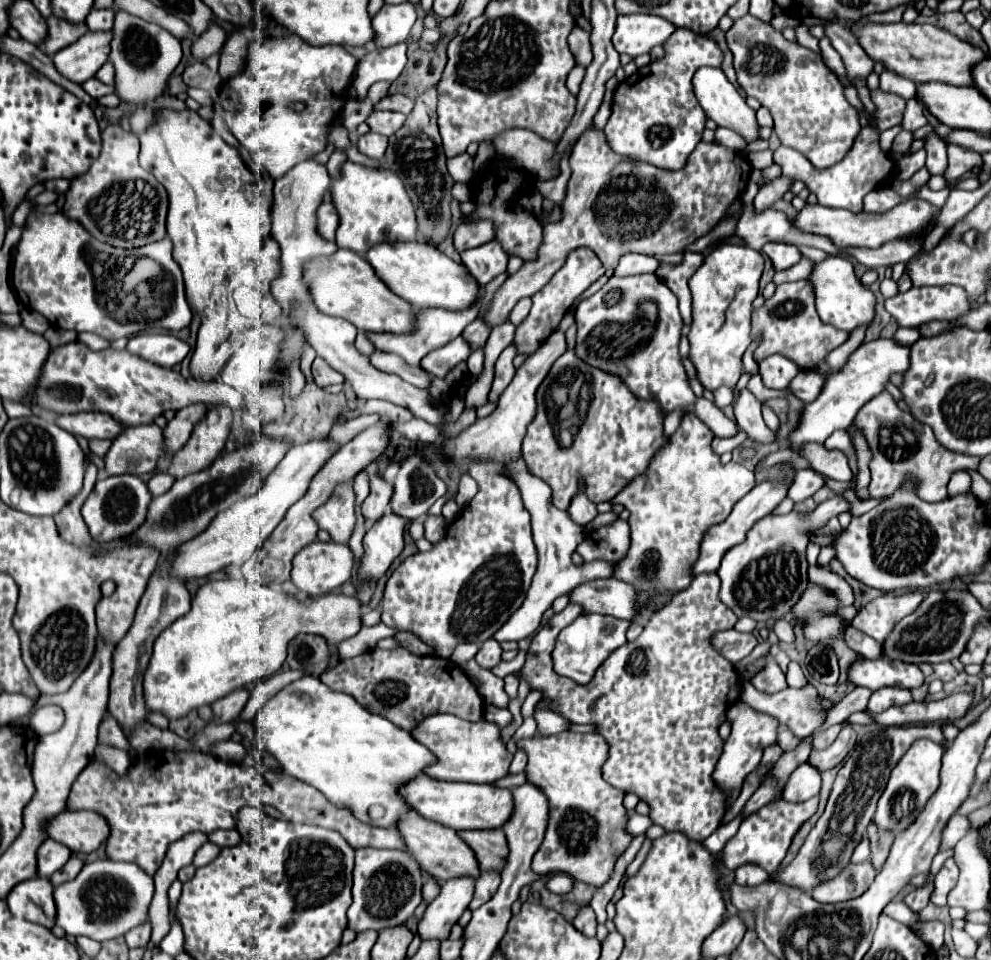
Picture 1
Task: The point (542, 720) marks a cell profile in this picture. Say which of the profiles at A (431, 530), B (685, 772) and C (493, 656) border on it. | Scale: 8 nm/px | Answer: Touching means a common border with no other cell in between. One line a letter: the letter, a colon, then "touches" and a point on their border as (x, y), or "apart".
A: apart
B: touches (561, 716)
C: apart

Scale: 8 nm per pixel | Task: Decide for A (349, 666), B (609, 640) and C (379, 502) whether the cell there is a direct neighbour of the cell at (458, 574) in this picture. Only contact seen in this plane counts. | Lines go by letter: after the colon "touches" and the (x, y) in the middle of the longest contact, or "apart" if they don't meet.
A: touches (442, 656)
B: apart
C: apart

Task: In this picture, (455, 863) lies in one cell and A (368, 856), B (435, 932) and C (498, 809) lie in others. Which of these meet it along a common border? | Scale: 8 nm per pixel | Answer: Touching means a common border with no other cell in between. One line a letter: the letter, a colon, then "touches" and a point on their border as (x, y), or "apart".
A: touches (416, 862)
B: touches (458, 877)
C: touches (435, 821)

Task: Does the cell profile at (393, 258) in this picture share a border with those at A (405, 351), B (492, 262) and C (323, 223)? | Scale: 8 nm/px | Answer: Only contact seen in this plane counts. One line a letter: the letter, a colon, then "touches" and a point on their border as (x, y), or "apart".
A: touches (449, 310)
B: touches (472, 275)
C: apart

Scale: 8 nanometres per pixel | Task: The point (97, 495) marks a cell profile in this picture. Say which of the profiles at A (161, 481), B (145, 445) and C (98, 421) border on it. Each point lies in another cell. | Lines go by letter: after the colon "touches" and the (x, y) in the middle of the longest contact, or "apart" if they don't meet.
A: touches (149, 490)
B: touches (123, 474)
C: apart

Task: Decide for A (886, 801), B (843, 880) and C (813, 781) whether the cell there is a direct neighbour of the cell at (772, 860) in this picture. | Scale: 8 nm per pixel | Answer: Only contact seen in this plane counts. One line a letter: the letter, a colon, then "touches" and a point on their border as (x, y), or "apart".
A: apart
B: apart
C: touches (800, 801)

